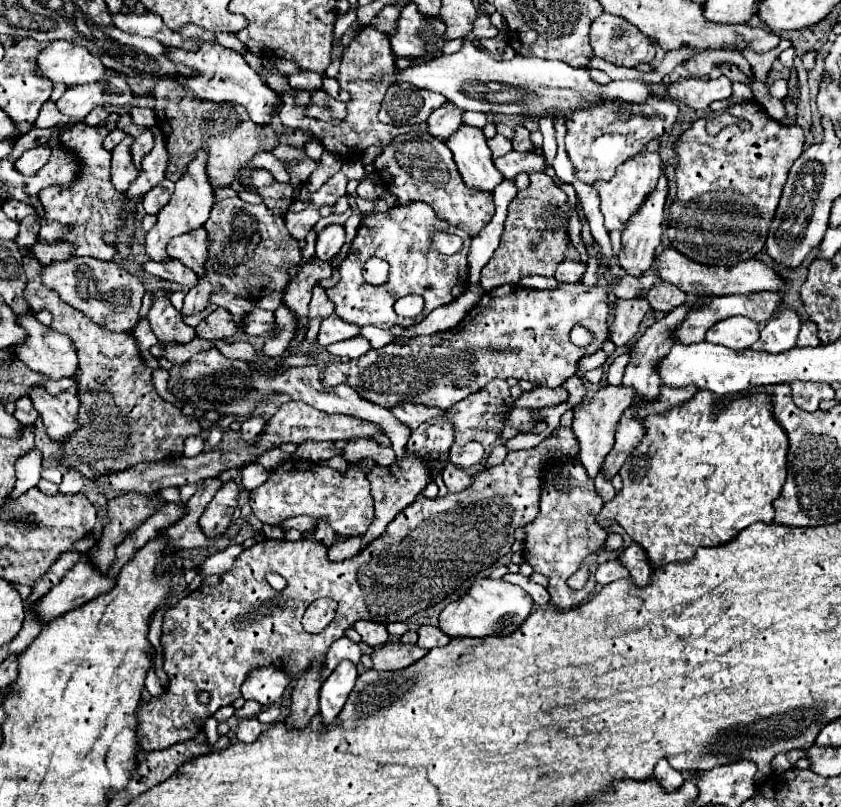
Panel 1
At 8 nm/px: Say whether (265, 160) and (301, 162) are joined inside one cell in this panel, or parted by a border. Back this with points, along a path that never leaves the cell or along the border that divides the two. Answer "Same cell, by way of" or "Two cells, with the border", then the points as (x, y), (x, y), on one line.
Two cells, with the border (269, 151), (270, 154), (276, 156), (284, 164), (286, 172), (290, 174), (290, 182), (287, 184)

